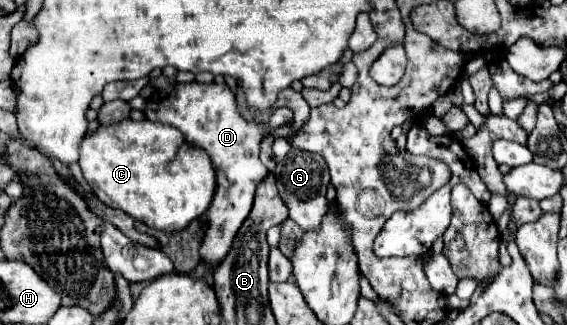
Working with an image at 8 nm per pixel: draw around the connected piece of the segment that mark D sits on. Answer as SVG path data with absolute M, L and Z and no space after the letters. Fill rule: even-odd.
M190 82L190 84L172 84L166 90L154 92L146 100L144 116L146 120L152 120L152 122L176 126L186 138L190 138L192 144L204 148L212 158L216 178L218 178L218 188L216 188L212 206L206 212L210 226L206 230L200 256L204 258L204 262L214 266L228 254L234 234L238 232L238 228L242 226L242 222L248 218L252 210L256 186L268 174L266 166L258 158L260 142L266 136L266 128L272 130L274 126L284 126L292 118L292 114L286 108L276 108L268 122L244 120L236 108L236 96L226 86L226 82L222 84Z

